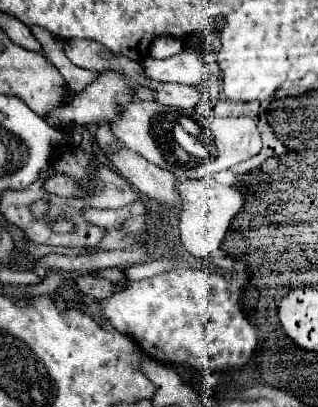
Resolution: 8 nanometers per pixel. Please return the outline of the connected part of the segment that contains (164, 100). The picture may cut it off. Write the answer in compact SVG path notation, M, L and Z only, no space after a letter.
M148 84L148 88L156 90L156 102L164 106L176 106L184 110L194 110L202 100L202 90L198 86L184 84Z

